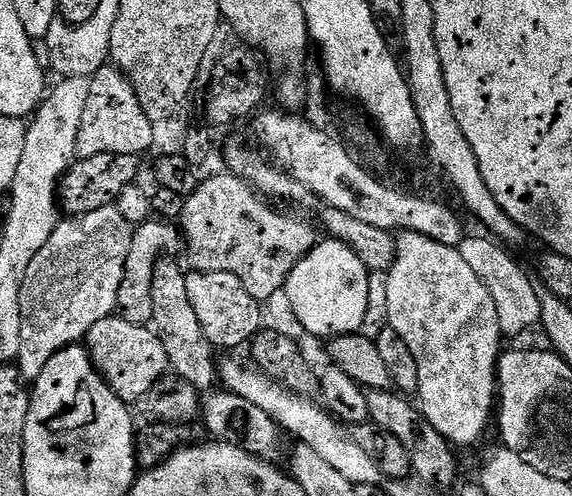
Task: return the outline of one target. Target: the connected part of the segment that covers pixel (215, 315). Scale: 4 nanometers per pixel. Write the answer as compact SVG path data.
M190 271L187 275L187 294L191 297L191 306L199 317L199 326L203 326L203 334L207 334L214 349L248 345L262 331L262 305L255 298L251 298L251 294L247 294L247 286L243 286L243 282L235 278L235 274Z

